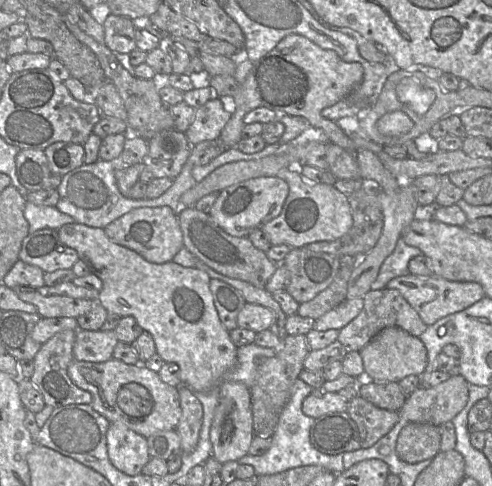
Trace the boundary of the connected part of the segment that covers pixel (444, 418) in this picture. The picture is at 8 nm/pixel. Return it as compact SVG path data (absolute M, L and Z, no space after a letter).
M460 374L432 388L417 388L400 410L400 416L409 422L430 423L440 426L451 421L462 411L469 396L469 383Z

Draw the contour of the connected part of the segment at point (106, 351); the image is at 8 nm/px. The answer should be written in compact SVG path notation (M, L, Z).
M78 330L73 345L73 359L86 362L108 361L118 342L113 330Z

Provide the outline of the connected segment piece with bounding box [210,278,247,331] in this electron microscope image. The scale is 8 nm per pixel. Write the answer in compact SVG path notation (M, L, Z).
M211 278L210 290L222 324L228 331L238 328L237 317L247 303L242 293L233 286Z

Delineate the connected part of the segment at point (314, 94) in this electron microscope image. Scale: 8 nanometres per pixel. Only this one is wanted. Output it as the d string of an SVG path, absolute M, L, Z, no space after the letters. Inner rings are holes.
M291 34L284 37L270 52L253 62L253 66L245 81L239 85L234 95L235 111L223 128L220 139L228 148L235 148L243 138L242 130L245 125L244 116L253 109L267 108L276 113L285 113L305 118L312 127L321 129L328 136L329 142L340 146L349 153L356 153L356 160L360 170L360 178L368 184L378 184L383 190L397 190L404 180L394 176L380 161L377 154L357 149L353 140L332 120L324 118L321 114L324 108L330 107L349 95L362 81L364 69L358 62L344 62L336 52L322 49L304 36Z

